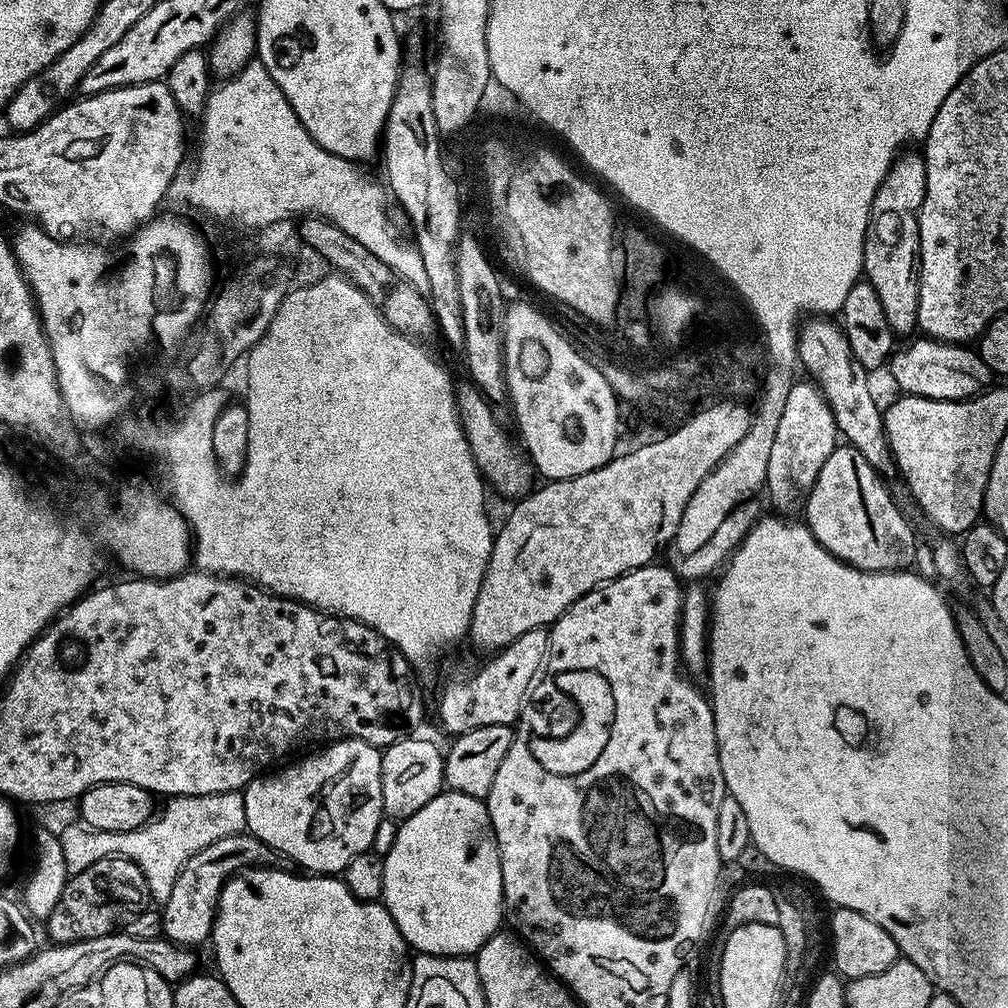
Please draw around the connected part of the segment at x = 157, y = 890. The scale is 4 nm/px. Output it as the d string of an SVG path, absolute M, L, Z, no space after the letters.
M219 792L201 796L173 796L164 809L140 828L125 832L97 832L79 823L59 833L62 855L69 873L86 870L94 862L109 856L124 856L142 870L152 900L163 902L170 898L180 871L202 850L222 838L241 835L247 829L246 806L240 792Z

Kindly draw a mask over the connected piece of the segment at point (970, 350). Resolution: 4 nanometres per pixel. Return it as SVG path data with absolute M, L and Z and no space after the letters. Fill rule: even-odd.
M931 338L916 339L909 339L905 348L897 347L890 357L892 380L901 388L901 393L931 400L970 400L993 383L994 374L986 362L982 362L975 347L947 344L944 340Z

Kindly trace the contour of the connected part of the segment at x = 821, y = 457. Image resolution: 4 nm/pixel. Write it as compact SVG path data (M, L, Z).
M808 380L806 382L795 381L789 397L786 398L785 409L782 410L767 470L765 489L770 494L775 511L782 514L796 514L803 509L807 501L807 493L817 481L822 466L825 465L826 459L833 453L833 450L838 447L839 436L833 411L819 386Z

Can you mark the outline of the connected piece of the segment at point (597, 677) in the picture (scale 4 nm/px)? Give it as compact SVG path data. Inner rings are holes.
M584 672L564 674L560 678L560 684L568 684L568 686L562 686L558 698L566 698L566 690L570 690L568 694L572 696L572 702L576 700L578 706L580 706L580 708L574 708L574 712L566 710L566 714L558 714L558 721L562 722L559 731L562 734L572 736L572 738L546 742L546 734L544 734L544 742L542 742L542 734L536 734L534 752L538 754L538 758L548 768L552 768L556 772L574 772L574 770L580 770L580 768L588 766L594 760L594 756L598 754L598 750L602 748L604 738L614 734L614 726L618 722L618 704L616 704L614 688L598 672L596 674L584 674ZM574 722L580 722L580 724L574 724Z

